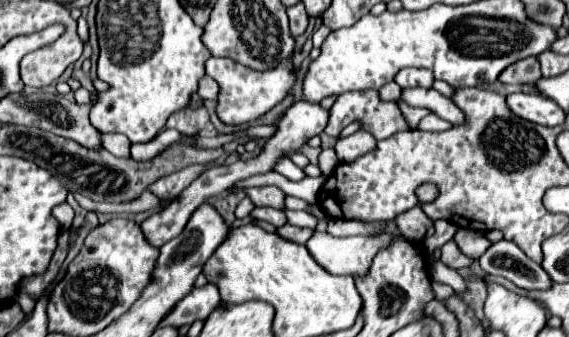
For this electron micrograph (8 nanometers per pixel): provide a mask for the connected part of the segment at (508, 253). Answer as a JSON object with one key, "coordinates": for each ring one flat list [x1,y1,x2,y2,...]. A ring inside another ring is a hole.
{"coordinates":[[510,240,494,242,484,256,480,256,480,266,486,274,504,276,520,288,534,290,534,288,548,288,552,284,548,272,536,262,532,262,518,244]]}

